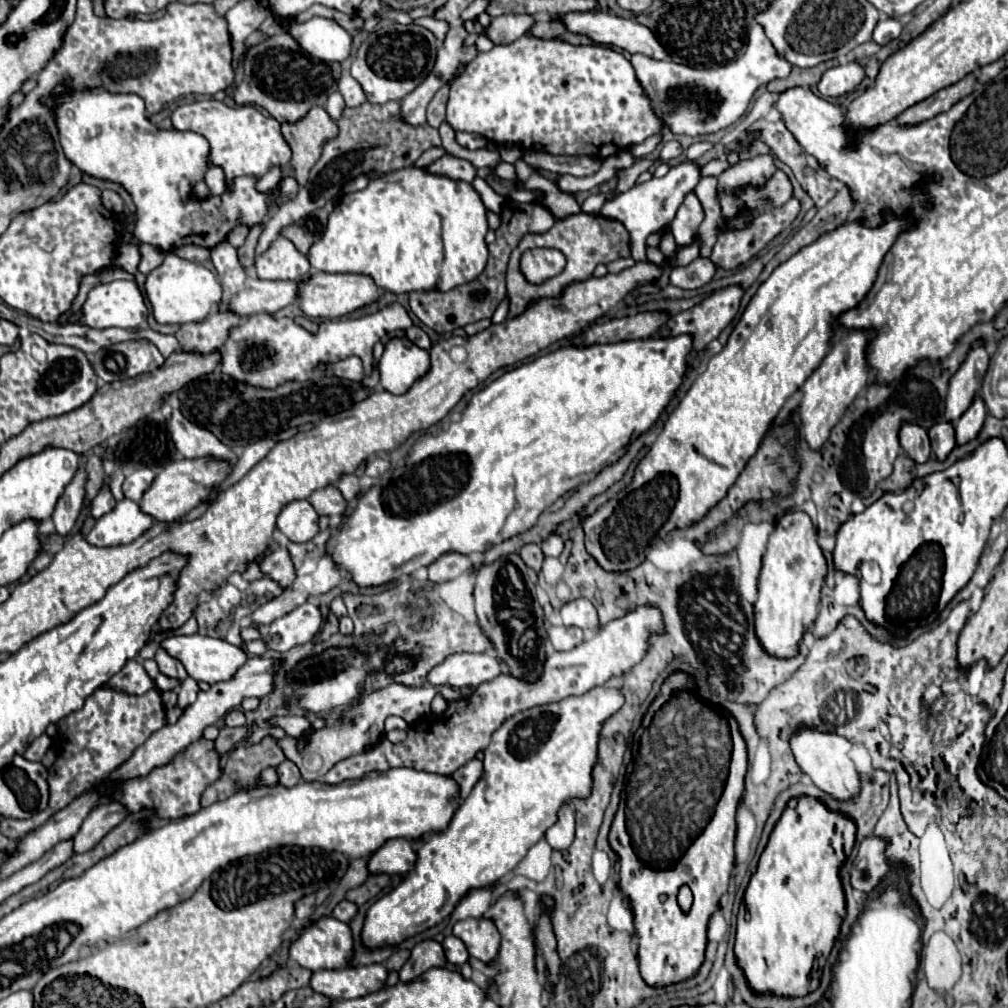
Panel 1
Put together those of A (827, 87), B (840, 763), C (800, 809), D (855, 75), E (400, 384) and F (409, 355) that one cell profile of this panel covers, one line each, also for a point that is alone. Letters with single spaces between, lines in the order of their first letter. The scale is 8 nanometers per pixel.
A D
B
C
E F

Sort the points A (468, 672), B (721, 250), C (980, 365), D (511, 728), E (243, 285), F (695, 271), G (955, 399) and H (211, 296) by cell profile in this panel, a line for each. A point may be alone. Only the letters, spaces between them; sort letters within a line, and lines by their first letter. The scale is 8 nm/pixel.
A
B
C G
D
E
F
H

